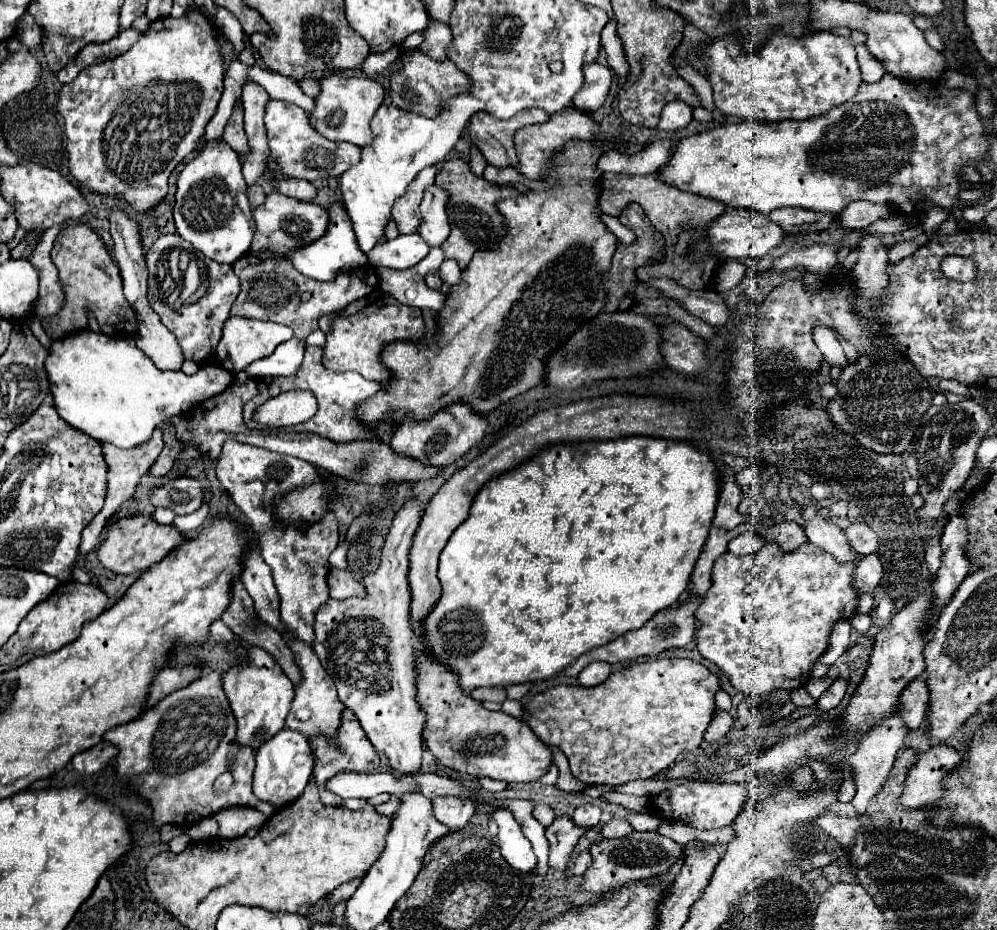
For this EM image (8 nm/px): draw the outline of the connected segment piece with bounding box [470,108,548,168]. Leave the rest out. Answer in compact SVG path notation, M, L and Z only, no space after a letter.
M540 108L522 110L510 120L498 120L488 112L476 112L470 118L470 138L482 150L488 164L518 168L518 154L514 150L516 130L544 122L548 122L548 114Z

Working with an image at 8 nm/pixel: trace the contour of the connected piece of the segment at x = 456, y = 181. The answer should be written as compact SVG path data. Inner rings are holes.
M446 160L444 168L436 176L436 184L442 186L452 194L452 200L448 202L448 220L450 220L450 236L440 246L446 254L446 258L454 258L462 270L468 268L468 262L472 260L472 254L476 252L476 246L492 246L504 236L506 224L504 216L498 210L498 202L504 198L520 196L520 192L512 186L500 186L492 184L482 176L476 176L470 170L470 164L464 160Z

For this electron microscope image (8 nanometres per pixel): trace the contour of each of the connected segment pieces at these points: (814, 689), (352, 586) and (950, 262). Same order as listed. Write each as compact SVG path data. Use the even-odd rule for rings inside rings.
M812 678L812 680L806 684L806 690L808 690L808 694L810 694L814 700L818 700L820 694L822 694L830 684L832 684L830 678Z
M331 568L326 581L332 599L344 600L353 596L360 598L368 596L366 587L353 576L353 571Z
M948 256L940 264L946 278L952 278L956 282L972 282L976 278L976 264L972 258L960 258L960 256Z

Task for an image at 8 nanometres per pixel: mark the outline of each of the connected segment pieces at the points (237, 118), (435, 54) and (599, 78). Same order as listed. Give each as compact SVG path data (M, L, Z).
M240 102L234 106L234 114L230 116L222 138L224 138L224 140L230 144L230 148L236 150L238 154L248 154L248 152L250 152L250 146L248 146L244 128L242 128L242 104L240 104Z
M430 20L424 32L426 32L426 40L422 42L420 50L434 60L448 60L448 46L452 44L450 26Z
M594 62L584 66L584 86L574 98L574 106L584 112L594 112L600 108L600 104L606 100L608 90L612 84L612 72Z

